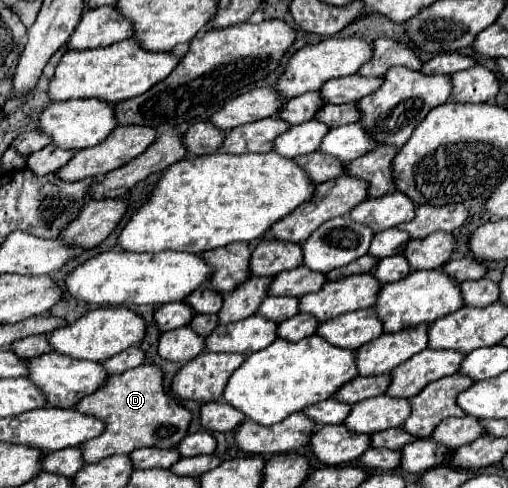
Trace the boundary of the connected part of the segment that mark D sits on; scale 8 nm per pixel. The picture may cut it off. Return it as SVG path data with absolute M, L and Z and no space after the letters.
M143 363L141 367L127 369L119 375L111 375L103 389L81 399L75 407L81 413L93 415L105 421L105 433L85 445L81 445L85 463L97 463L117 453L131 453L141 447L173 449L185 435L191 423L191 411L177 403L177 399L163 385L163 369Z

